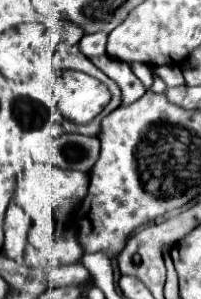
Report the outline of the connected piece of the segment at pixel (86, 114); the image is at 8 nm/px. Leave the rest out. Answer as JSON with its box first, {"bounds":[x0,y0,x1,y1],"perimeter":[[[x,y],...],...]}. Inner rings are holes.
{"bounds":[57,69,109,123],"perimeter":[[[73,69],[65,71],[65,83],[59,83],[57,91],[59,91],[59,113],[73,123],[89,123],[109,103],[109,89],[99,79]]]}

